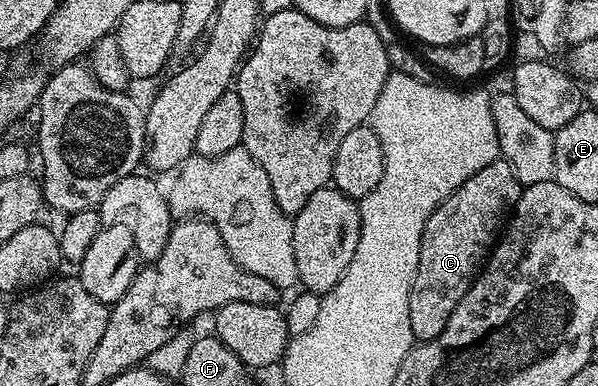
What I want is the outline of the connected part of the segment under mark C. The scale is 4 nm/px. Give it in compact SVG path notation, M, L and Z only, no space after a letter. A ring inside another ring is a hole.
M498 159L490 163L490 167L482 167L462 187L458 187L431 213L423 228L422 244L419 248L418 271L415 273L414 283L410 291L410 329L413 340L417 342L429 341L437 338L446 327L454 308L461 301L466 291L475 281L493 245L488 237L498 237L505 224L506 215L511 214L520 197L521 183L510 171L510 163Z

